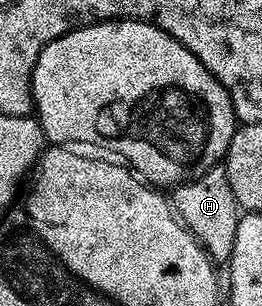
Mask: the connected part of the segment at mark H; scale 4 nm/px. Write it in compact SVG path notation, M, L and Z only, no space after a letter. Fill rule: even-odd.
M223 166L212 167L189 183L179 184L171 192L170 202L180 222L202 244L208 256L214 261L228 260L234 249L234 232L238 229L242 212L236 203L234 189L230 189L230 177L224 172Z

